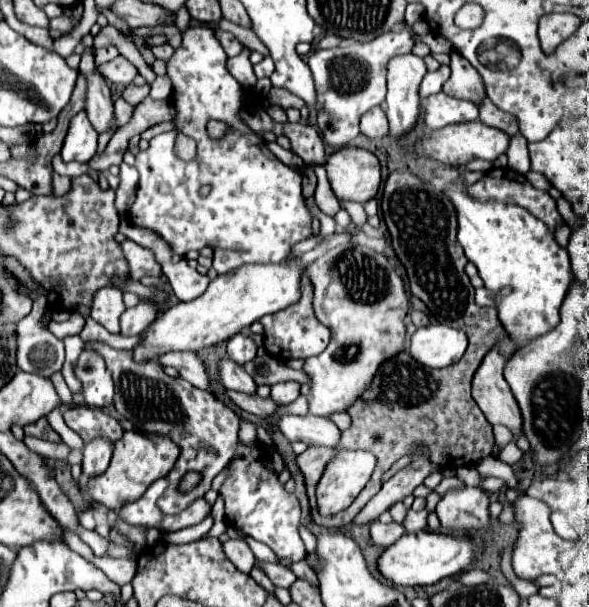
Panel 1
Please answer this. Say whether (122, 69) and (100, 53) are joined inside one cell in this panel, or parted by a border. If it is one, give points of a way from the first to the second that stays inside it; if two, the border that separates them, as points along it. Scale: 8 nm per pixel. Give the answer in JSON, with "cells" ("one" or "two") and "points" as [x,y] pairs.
{"cells":"two","points":[[98,67],[106,65],[107,62],[115,61],[115,58],[121,56]]}

